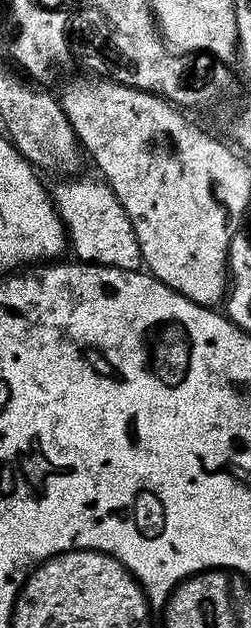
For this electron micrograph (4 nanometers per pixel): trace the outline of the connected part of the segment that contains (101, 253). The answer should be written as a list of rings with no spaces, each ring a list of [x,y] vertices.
[[[61,180],[57,187],[52,187],[51,197],[61,222],[65,225],[68,245],[74,250],[76,257],[82,262],[94,262],[97,266],[110,266],[120,270],[141,270],[143,263],[139,252],[139,240],[135,240],[135,228],[131,228],[131,220],[119,204],[115,192],[108,182],[73,182],[77,180]]]

